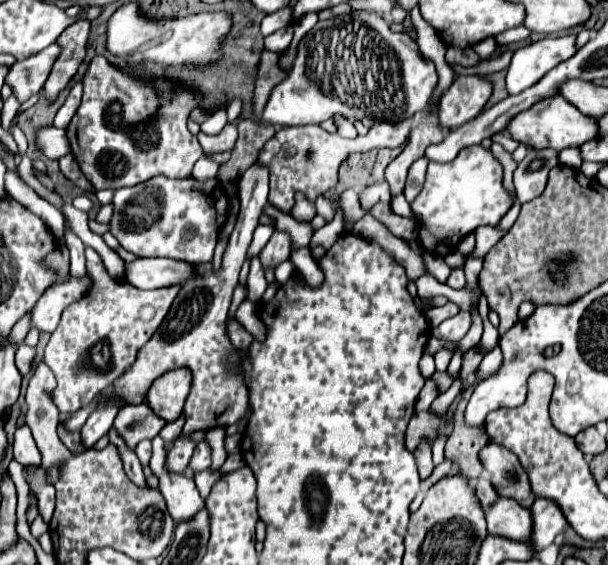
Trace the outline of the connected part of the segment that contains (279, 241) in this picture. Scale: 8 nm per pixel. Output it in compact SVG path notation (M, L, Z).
M274 231L268 245L260 253L260 261L264 267L276 267L278 263L282 263L290 257L290 251L292 251L290 235L284 231Z

